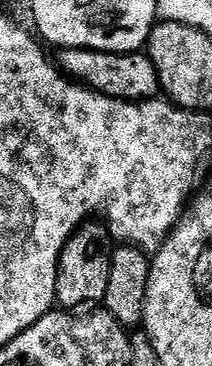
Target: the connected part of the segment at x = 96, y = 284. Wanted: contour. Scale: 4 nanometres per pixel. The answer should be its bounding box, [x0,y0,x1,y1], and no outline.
[56,220,112,312]

